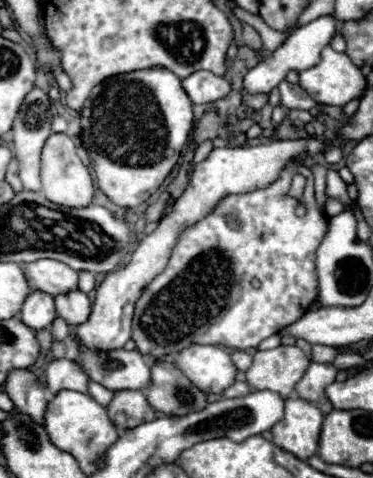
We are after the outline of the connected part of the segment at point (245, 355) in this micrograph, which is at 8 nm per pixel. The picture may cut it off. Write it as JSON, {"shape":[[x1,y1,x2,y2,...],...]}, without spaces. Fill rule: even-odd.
{"shape":[[231,350,231,360,233,360,237,370,247,372,247,368,251,366,253,356,251,356,251,352,245,352,245,350]]}

